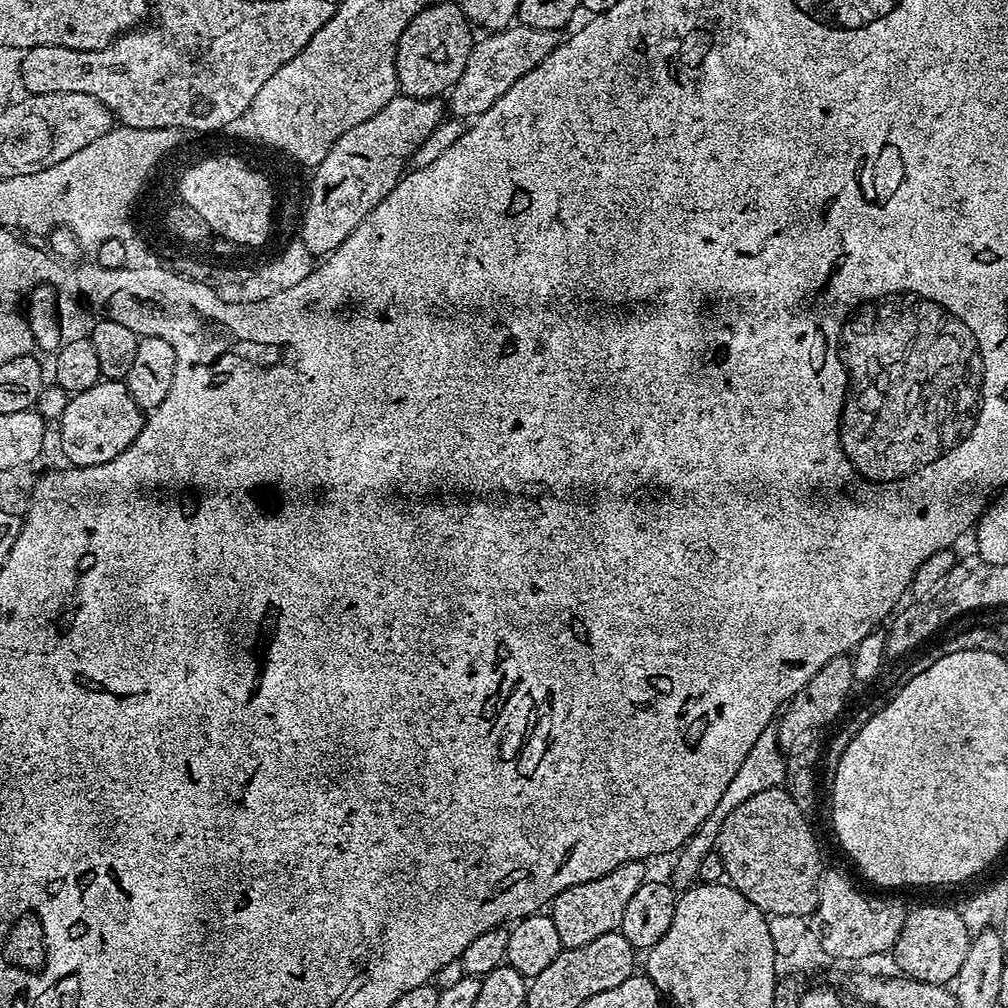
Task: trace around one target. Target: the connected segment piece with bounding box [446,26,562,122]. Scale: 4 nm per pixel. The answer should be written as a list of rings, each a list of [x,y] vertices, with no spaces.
[[[523,26],[504,28],[485,37],[485,40],[477,39],[473,43],[466,70],[462,70],[462,78],[453,86],[446,100],[447,111],[461,122],[471,121],[490,110],[490,106],[494,106],[494,102],[498,102],[498,98],[514,86],[514,82],[518,82],[524,74],[530,74],[530,70],[541,64],[562,40],[560,32]]]

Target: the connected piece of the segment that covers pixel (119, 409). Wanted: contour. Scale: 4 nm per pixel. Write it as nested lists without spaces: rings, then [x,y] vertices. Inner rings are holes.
[[[101,379],[100,383],[90,386],[90,390],[75,393],[69,399],[58,419],[60,426],[60,452],[69,465],[77,468],[98,466],[102,462],[110,462],[142,430],[146,416],[131,398],[125,381]]]

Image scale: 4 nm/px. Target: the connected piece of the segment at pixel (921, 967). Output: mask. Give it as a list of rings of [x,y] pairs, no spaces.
[[[924,904],[905,915],[904,925],[896,939],[894,957],[907,979],[948,986],[955,981],[958,970],[962,970],[969,943],[970,935],[956,908],[947,908],[944,904]]]

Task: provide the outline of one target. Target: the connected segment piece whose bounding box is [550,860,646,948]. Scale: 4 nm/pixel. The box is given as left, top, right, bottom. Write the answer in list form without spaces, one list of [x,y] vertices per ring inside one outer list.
[[[639,860],[626,862],[618,866],[618,870],[610,870],[610,874],[602,874],[602,878],[575,884],[555,896],[550,905],[550,915],[554,926],[558,926],[561,945],[564,948],[586,946],[586,942],[594,942],[594,938],[602,938],[602,934],[617,931],[630,898],[634,898],[638,886],[645,882],[644,868]]]

